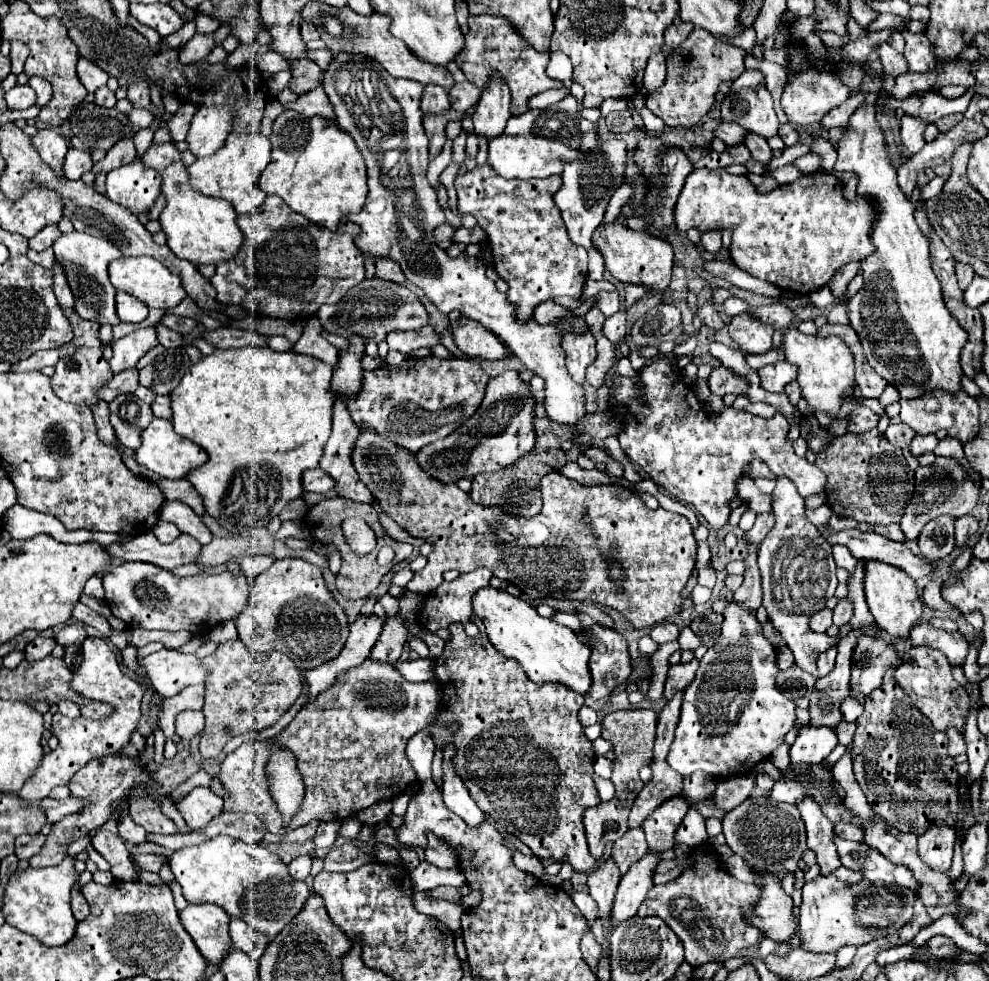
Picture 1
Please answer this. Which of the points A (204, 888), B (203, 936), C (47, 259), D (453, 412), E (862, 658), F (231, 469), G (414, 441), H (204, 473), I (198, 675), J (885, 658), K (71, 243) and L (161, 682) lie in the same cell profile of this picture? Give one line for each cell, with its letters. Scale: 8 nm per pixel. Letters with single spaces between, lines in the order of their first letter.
A
B
C
D G
E J
F H
I L
K

